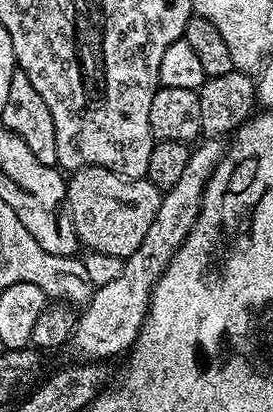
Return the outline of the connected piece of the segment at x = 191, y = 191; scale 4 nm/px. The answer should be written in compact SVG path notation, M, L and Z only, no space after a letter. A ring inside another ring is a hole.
M205 138L199 144L201 147L192 151L178 185L163 192L158 217L154 217L146 237L142 237L142 245L138 245L138 249L134 249L134 253L124 260L124 268L122 273L118 273L117 280L93 290L92 300L79 312L76 330L72 332L70 340L70 347L80 354L77 356L88 361L105 361L111 355L123 356L131 350L140 326L148 316L148 301L152 297L154 285L176 256L176 250L186 241L192 226L196 224L204 186L220 164L220 158L226 154L225 144L222 144L220 139Z

